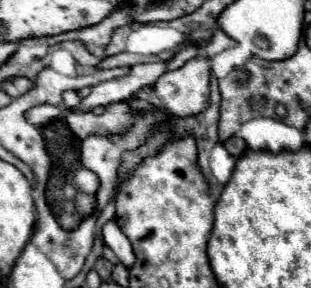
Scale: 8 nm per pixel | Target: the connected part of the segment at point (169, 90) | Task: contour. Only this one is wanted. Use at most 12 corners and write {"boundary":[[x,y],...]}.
{"boundary":[[194,57],[150,89],[158,109],[194,117],[210,107],[210,61]]}

